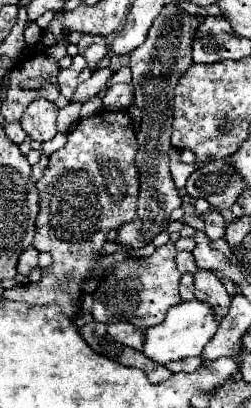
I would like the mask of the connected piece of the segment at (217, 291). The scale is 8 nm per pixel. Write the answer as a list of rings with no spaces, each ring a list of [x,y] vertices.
[[[199,271],[195,275],[195,297],[213,307],[215,317],[225,317],[231,305],[231,297],[223,283],[211,271]]]

